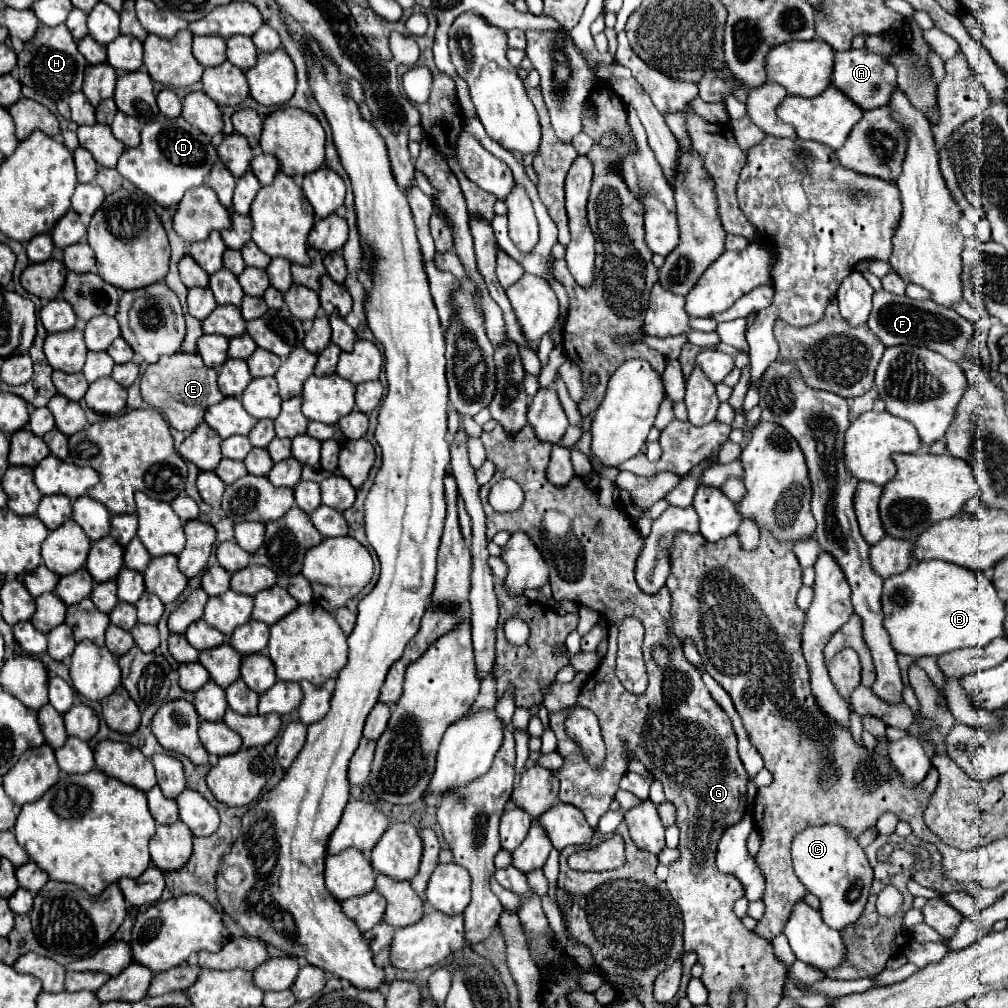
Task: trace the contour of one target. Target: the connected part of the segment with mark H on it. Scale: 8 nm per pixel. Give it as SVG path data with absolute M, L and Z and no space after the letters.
M40 25L36 35L24 43L22 53L18 53L18 79L22 85L34 89L36 93L40 93L52 101L68 99L70 93L80 91L80 83L82 83L86 65L88 65L88 61L78 51L74 37L66 25L58 25L58 27Z

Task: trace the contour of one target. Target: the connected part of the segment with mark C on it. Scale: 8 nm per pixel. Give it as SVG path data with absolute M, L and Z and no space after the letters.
M818 825L796 833L792 841L792 865L798 879L804 883L808 893L820 897L822 919L834 929L852 925L864 911L870 885L874 881L872 867L858 839L848 835L840 825Z

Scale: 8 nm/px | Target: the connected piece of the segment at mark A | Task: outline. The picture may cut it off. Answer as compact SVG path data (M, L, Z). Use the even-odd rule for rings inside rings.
M868 49L836 51L830 85L840 89L844 95L848 95L858 107L868 111L868 109L888 105L890 95L896 89L896 69L890 63L886 63L882 55L870 53Z

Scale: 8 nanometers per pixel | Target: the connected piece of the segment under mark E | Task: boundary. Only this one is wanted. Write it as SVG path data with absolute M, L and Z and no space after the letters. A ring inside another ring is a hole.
M178 353L170 357L160 357L160 363L148 365L148 369L142 375L142 381L140 381L142 399L154 409L162 411L168 417L172 427L176 427L182 433L190 433L194 431L194 427L200 425L204 411L210 405L224 399L224 395L216 385L216 377L218 377L218 371L210 367L206 369L200 355Z

